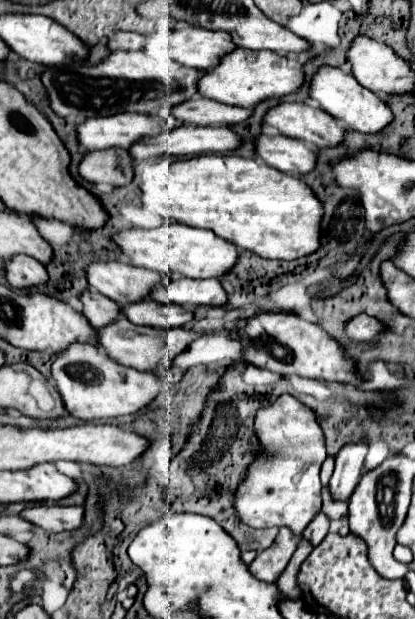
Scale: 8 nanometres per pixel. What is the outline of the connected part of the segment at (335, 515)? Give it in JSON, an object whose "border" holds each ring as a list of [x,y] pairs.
{"border":[[[329,486],[322,487],[322,512],[331,520],[329,532],[338,533],[342,520],[348,517],[348,503],[335,501],[329,491]]]}

